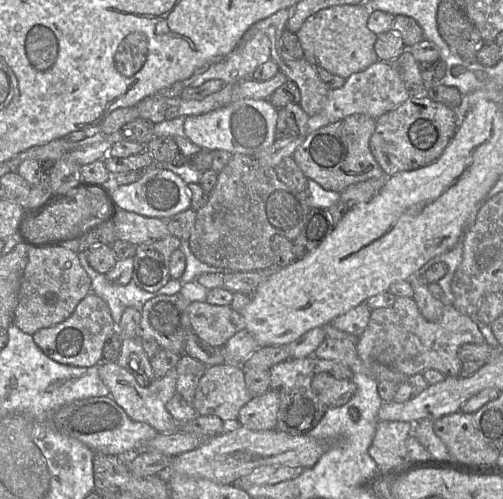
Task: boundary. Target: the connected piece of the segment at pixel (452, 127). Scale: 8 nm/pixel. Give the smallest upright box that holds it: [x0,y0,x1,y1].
[370,94,457,177]

